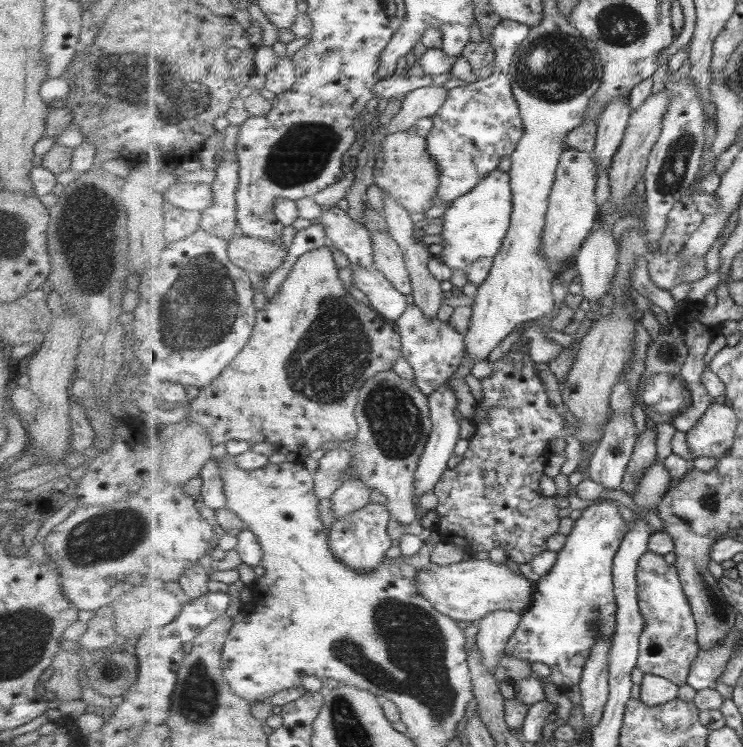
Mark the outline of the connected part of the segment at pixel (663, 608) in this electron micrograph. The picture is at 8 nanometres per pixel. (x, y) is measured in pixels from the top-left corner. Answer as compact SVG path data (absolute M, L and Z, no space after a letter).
M648 551L637 568L638 599L646 627L640 637L638 668L646 674L657 674L680 687L687 685L691 667L699 657L698 623L690 599L683 590L677 566L669 565L662 555Z

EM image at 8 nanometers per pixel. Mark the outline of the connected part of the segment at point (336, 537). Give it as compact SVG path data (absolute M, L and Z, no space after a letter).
M369 504L363 510L353 512L347 518L336 520L330 530L331 551L334 552L337 559L343 561L349 570L355 570L359 574L369 574L373 570L379 570L385 562L385 552L396 545L389 538L389 520L392 515L387 506L379 504Z

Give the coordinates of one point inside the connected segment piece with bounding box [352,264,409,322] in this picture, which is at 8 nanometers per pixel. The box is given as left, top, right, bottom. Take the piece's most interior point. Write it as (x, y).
(391, 303)

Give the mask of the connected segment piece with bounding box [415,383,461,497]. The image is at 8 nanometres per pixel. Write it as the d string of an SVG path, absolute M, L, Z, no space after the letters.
M445 383L439 390L430 394L428 398L430 399L430 415L432 418L432 423L434 424L433 430L430 434L429 442L427 443L424 455L419 461L419 466L415 475L415 492L416 496L420 497L429 492L429 490L434 490L434 486L437 482L442 480L443 473L448 469L447 462L449 458L455 455L455 448L457 448L457 442L459 442L459 418L457 418L457 394L451 391L453 386L449 383Z

